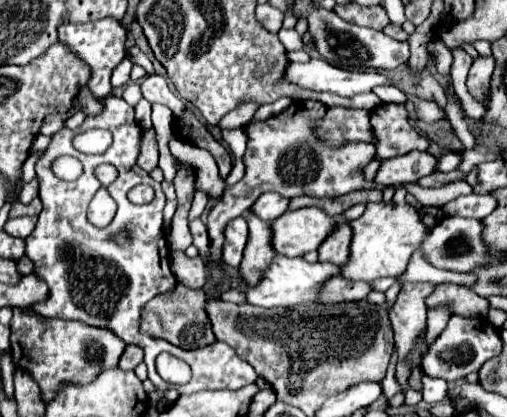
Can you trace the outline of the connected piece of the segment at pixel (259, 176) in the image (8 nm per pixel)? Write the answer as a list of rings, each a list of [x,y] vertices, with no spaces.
[[[294,101],[286,111],[280,115],[270,117],[264,123],[254,123],[246,127],[246,135],[250,137],[246,153],[244,153],[244,165],[246,175],[242,181],[232,185],[224,191],[220,201],[214,205],[214,209],[208,215],[208,239],[210,239],[210,253],[208,253],[208,275],[210,275],[210,295],[220,297],[220,287],[226,279],[226,273],[222,271],[222,243],[224,243],[224,227],[228,221],[244,215],[252,203],[268,191],[276,191],[280,195],[286,195],[288,199],[298,195],[310,195],[310,197],[338,197],[360,189],[378,189],[384,191],[386,185],[380,185],[376,181],[364,179],[364,167],[376,157],[376,147],[368,143],[346,143],[346,147],[340,147],[338,151],[326,151],[326,147],[314,147],[310,143],[310,135],[306,135],[306,123],[314,119],[314,115],[326,113],[326,105],[318,101]]]

